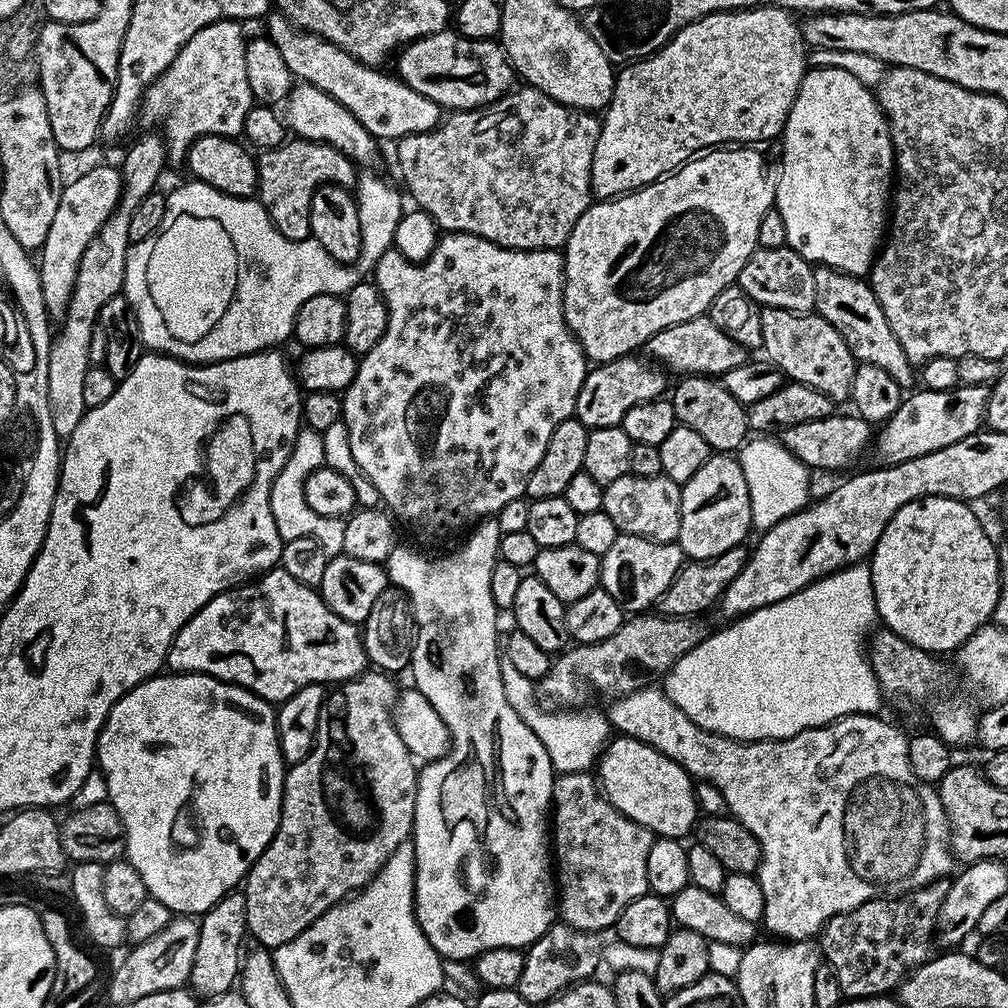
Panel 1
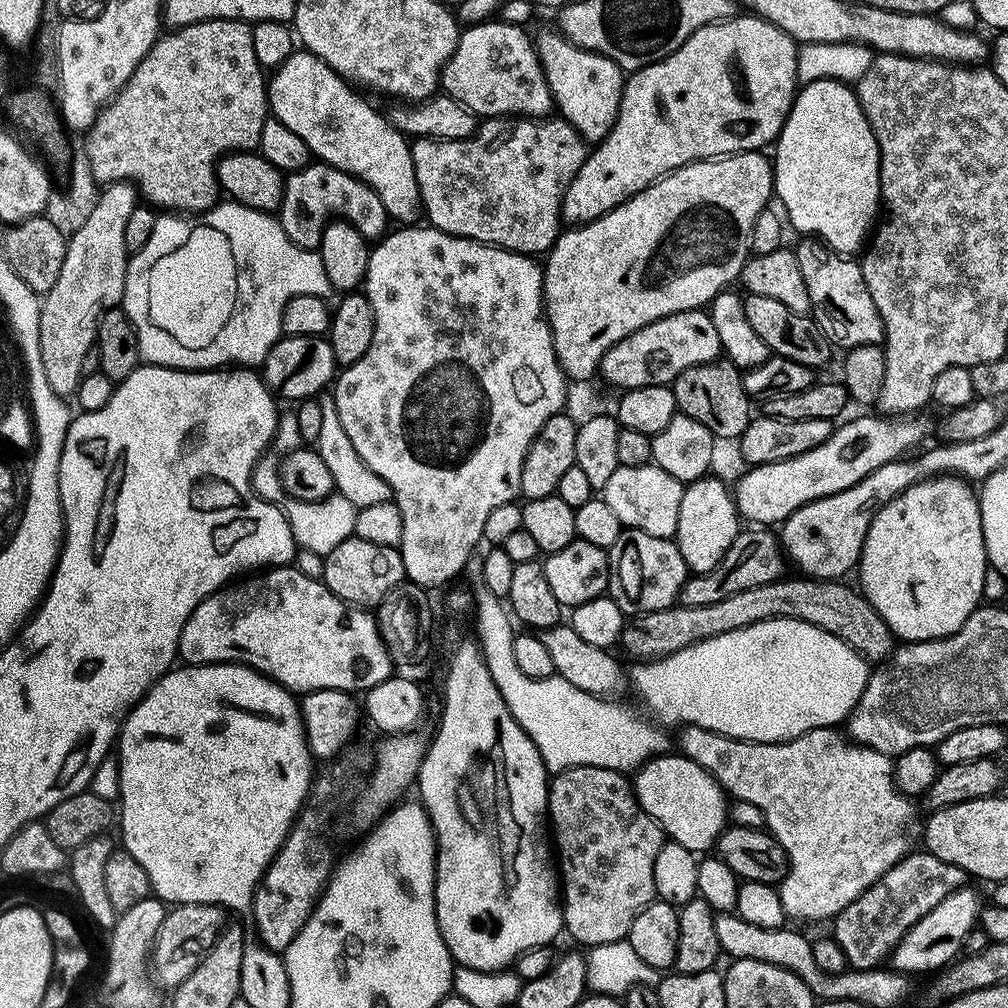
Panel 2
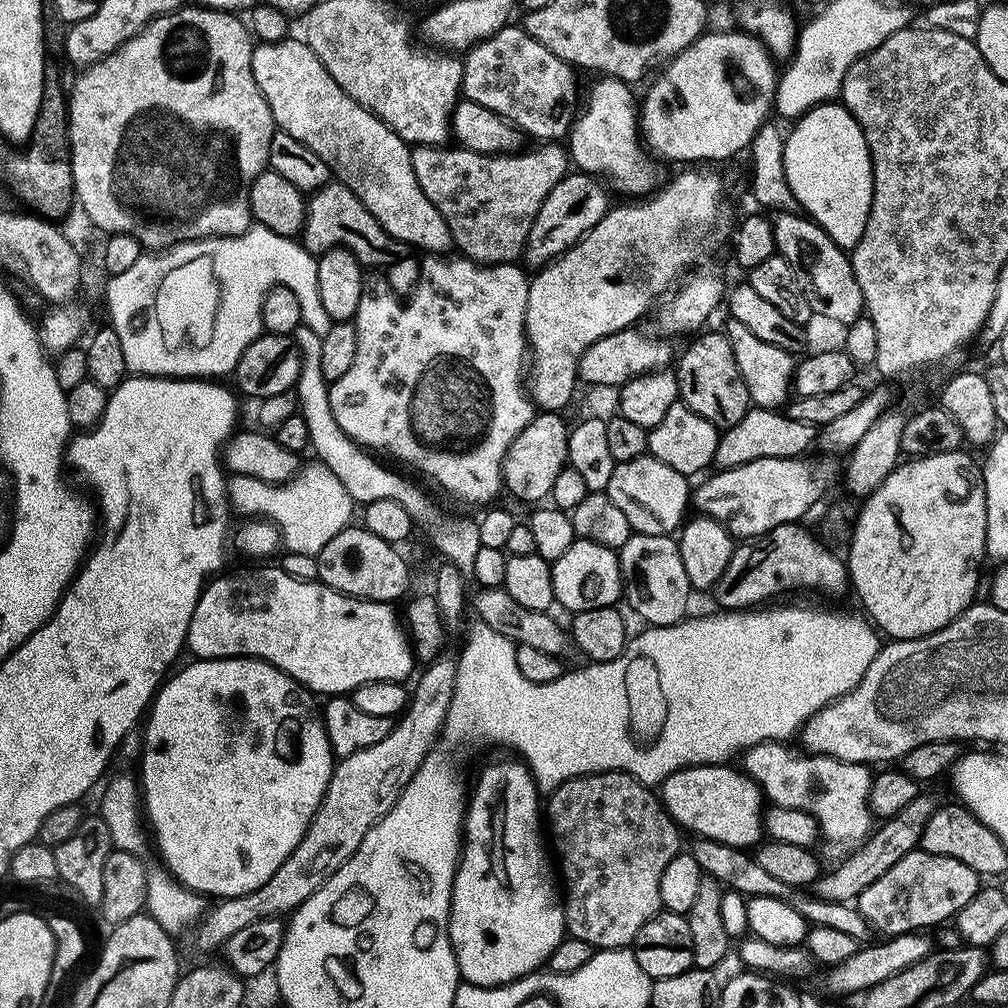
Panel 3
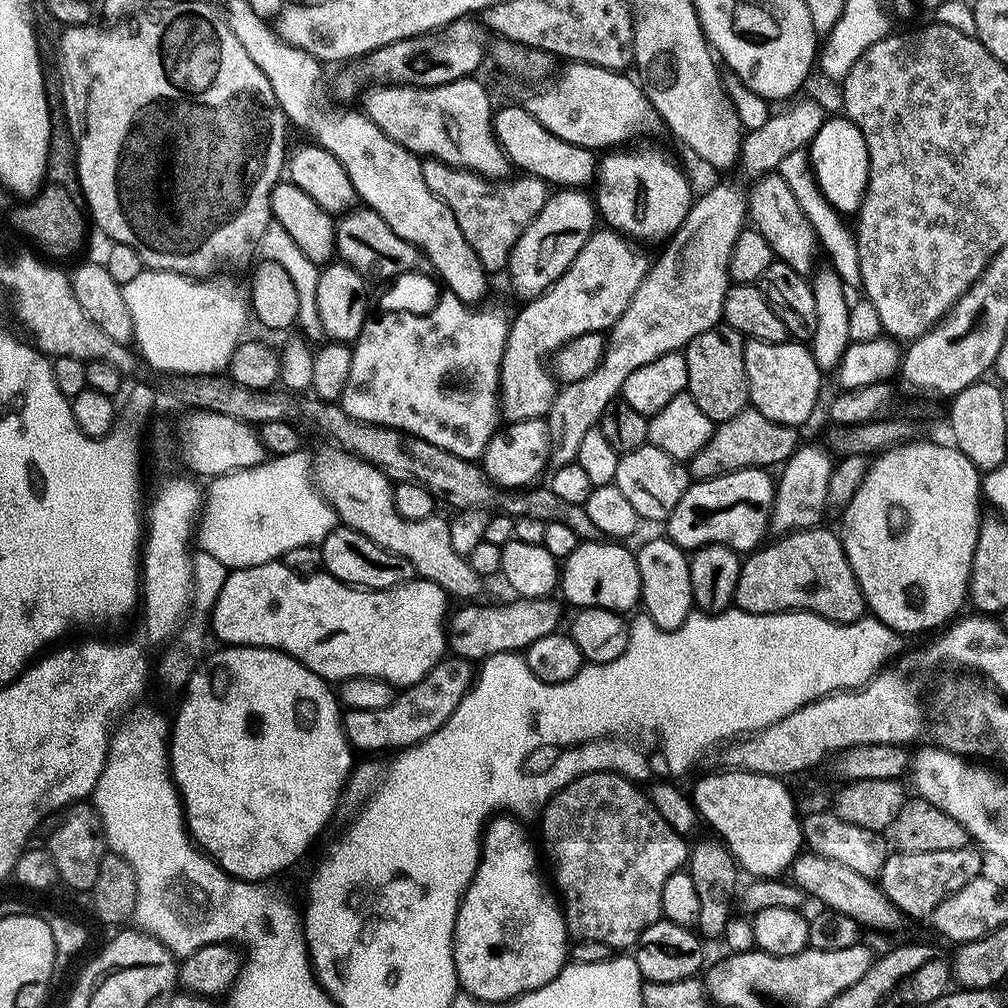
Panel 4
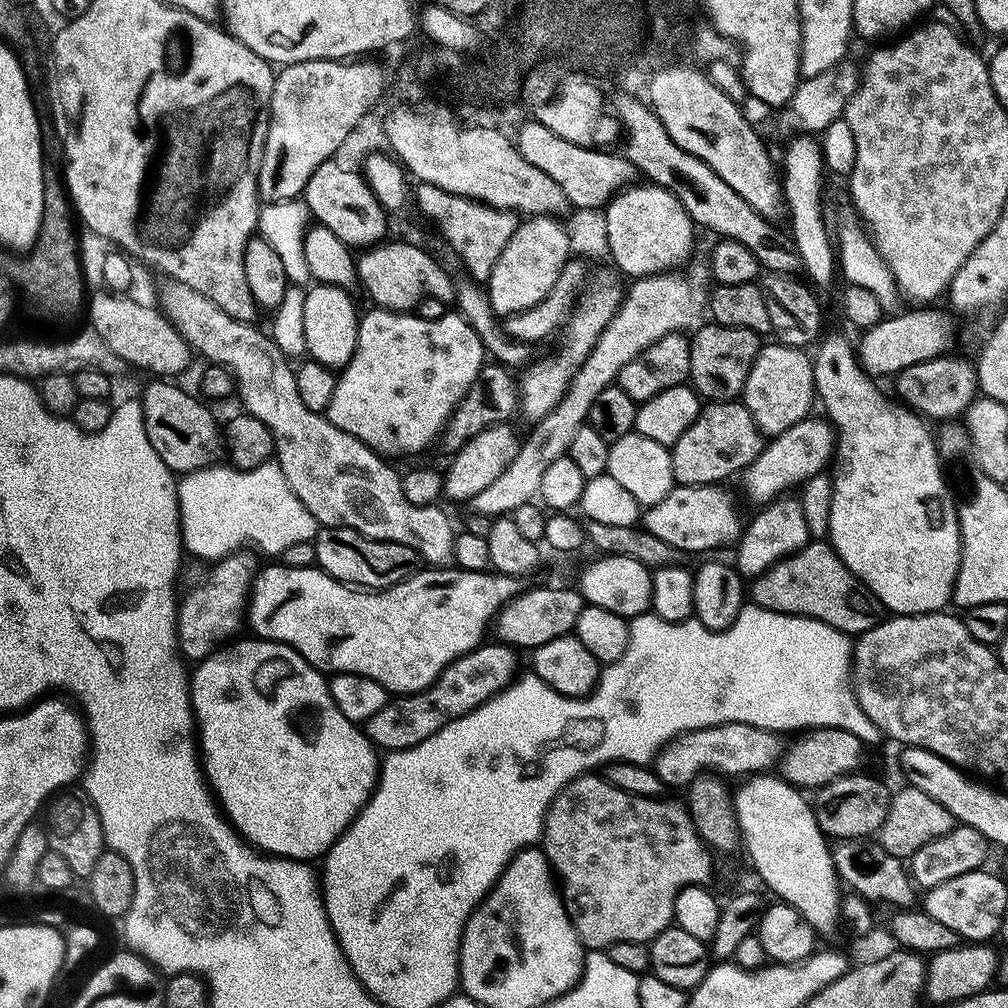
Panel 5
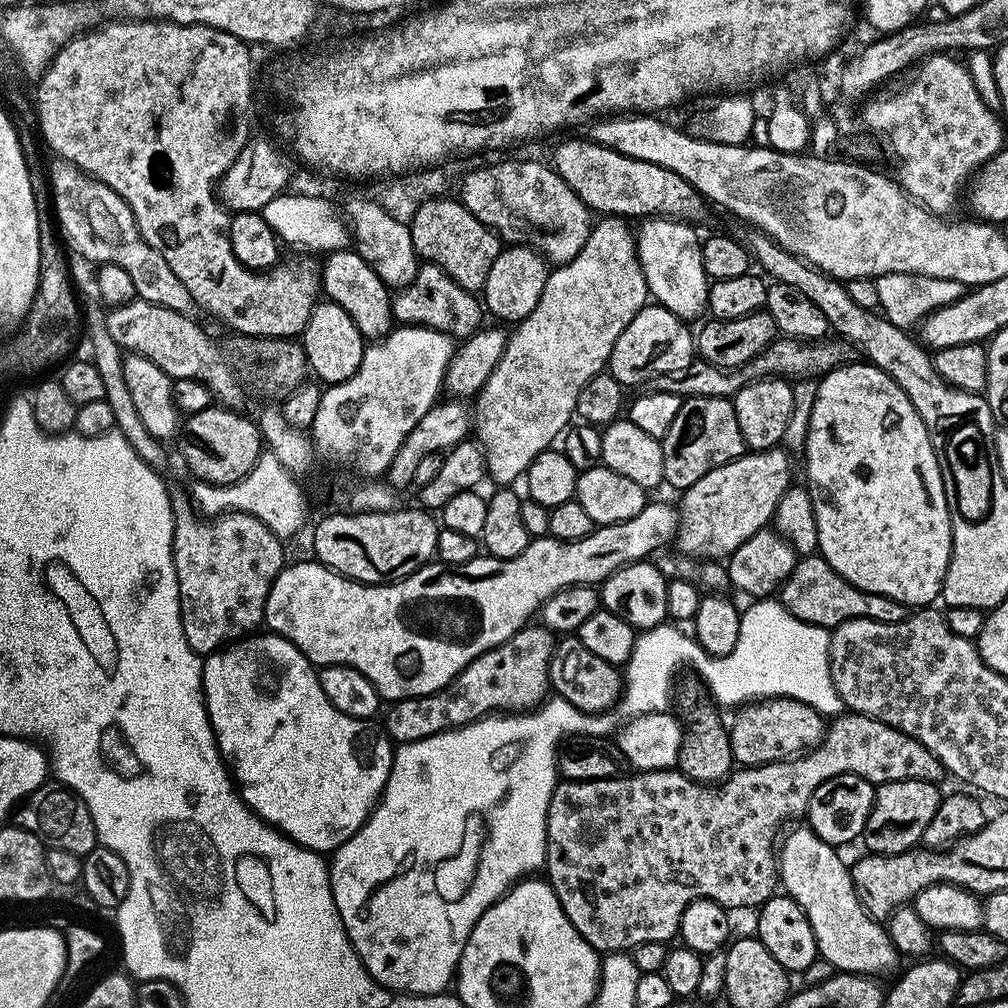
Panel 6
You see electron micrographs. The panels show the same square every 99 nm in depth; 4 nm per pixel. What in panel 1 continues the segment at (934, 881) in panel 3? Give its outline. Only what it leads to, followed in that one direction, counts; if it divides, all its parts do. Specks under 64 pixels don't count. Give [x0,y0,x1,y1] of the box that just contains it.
[818,879,948,1000]

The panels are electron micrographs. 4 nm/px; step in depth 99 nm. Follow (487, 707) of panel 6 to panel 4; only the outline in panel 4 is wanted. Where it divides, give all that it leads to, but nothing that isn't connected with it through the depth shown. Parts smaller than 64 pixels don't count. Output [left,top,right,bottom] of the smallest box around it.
[342,655,473,753]

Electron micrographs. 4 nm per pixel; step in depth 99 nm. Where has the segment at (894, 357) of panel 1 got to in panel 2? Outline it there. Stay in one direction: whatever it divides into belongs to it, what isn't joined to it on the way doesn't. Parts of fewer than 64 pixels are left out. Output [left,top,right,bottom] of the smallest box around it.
[794,238,884,349]

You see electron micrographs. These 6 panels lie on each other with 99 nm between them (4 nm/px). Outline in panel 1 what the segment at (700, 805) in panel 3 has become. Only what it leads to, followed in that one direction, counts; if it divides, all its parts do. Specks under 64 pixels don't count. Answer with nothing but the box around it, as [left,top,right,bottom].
[598,736,698,838]

